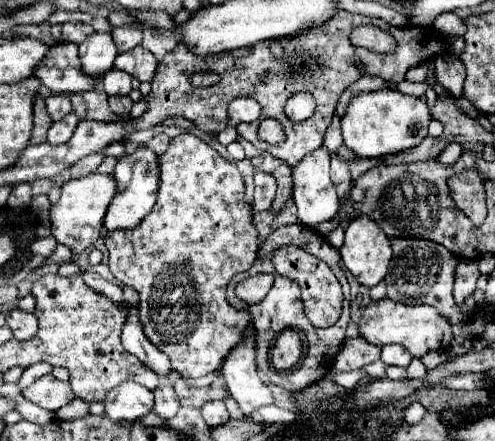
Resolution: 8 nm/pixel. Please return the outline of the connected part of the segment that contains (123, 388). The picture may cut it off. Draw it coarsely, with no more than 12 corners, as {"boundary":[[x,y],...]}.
{"boundary":[[121,383],[105,397],[105,415],[135,423],[153,409],[153,393]]}

